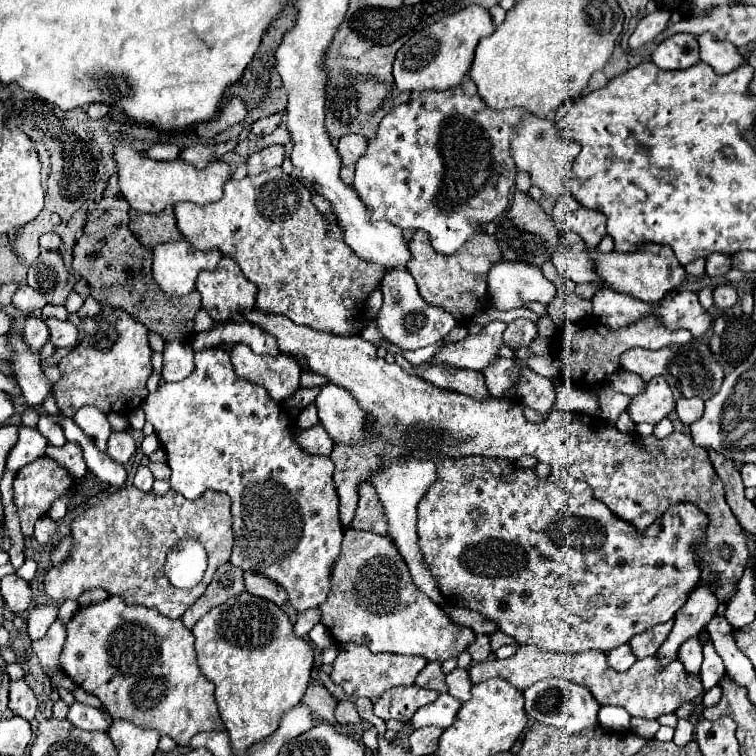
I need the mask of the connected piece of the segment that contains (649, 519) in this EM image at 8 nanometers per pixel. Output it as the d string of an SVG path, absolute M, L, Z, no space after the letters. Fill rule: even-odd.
M260 309L242 311L242 315L274 335L280 353L304 359L312 373L324 375L332 385L350 391L368 415L366 439L356 445L334 443L330 455L336 465L334 485L340 497L340 519L344 527L350 525L356 511L356 487L370 481L370 477L388 463L400 459L428 459L436 463L436 459L472 455L516 461L522 455L532 455L552 467L550 475L554 483L562 487L570 487L576 479L586 481L596 499L606 503L616 517L630 521L638 531L644 531L678 501L696 503L710 517L706 547L702 551L702 579L712 583L720 603L726 603L736 593L744 569L752 567L742 527L724 501L724 483L720 483L714 473L706 451L696 447L688 433L674 431L668 439L656 439L654 435L640 437L638 433L620 433L602 417L564 411L552 411L544 421L532 423L524 417L518 401L516 405L512 399L494 397L478 401L470 395L438 389L416 375L408 375L396 363L390 365L380 359L376 347L360 335L340 337L328 331L316 331L306 325L296 325L284 315L272 315ZM722 545L734 549L730 561L720 557Z

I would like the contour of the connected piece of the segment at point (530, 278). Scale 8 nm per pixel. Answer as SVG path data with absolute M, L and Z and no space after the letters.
M498 261L488 271L488 295L496 309L508 311L522 307L528 301L538 301L548 305L556 289L542 275L540 267L528 263Z

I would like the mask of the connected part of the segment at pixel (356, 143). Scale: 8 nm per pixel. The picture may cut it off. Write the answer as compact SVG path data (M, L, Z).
M344 135L338 141L338 153L342 157L342 171L340 177L346 185L352 185L352 171L356 165L356 159L364 153L364 147L368 145L368 139L362 135Z

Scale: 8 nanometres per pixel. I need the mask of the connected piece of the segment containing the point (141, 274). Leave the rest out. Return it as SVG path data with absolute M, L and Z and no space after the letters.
M112 175L108 181L108 187L104 191L102 201L88 213L88 221L84 225L84 235L76 241L74 245L74 271L84 277L92 289L96 291L96 287L106 291L106 299L112 307L124 309L126 313L130 313L136 321L140 321L142 325L146 325L148 329L156 331L162 335L164 341L176 341L176 339L184 339L188 335L194 333L194 315L200 309L200 293L194 289L192 293L184 295L184 297L176 297L172 299L170 295L166 295L156 281L150 275L152 269L152 251L146 249L144 245L140 245L140 241L132 235L132 231L128 229L128 201L124 201L120 189L118 189L118 177Z

